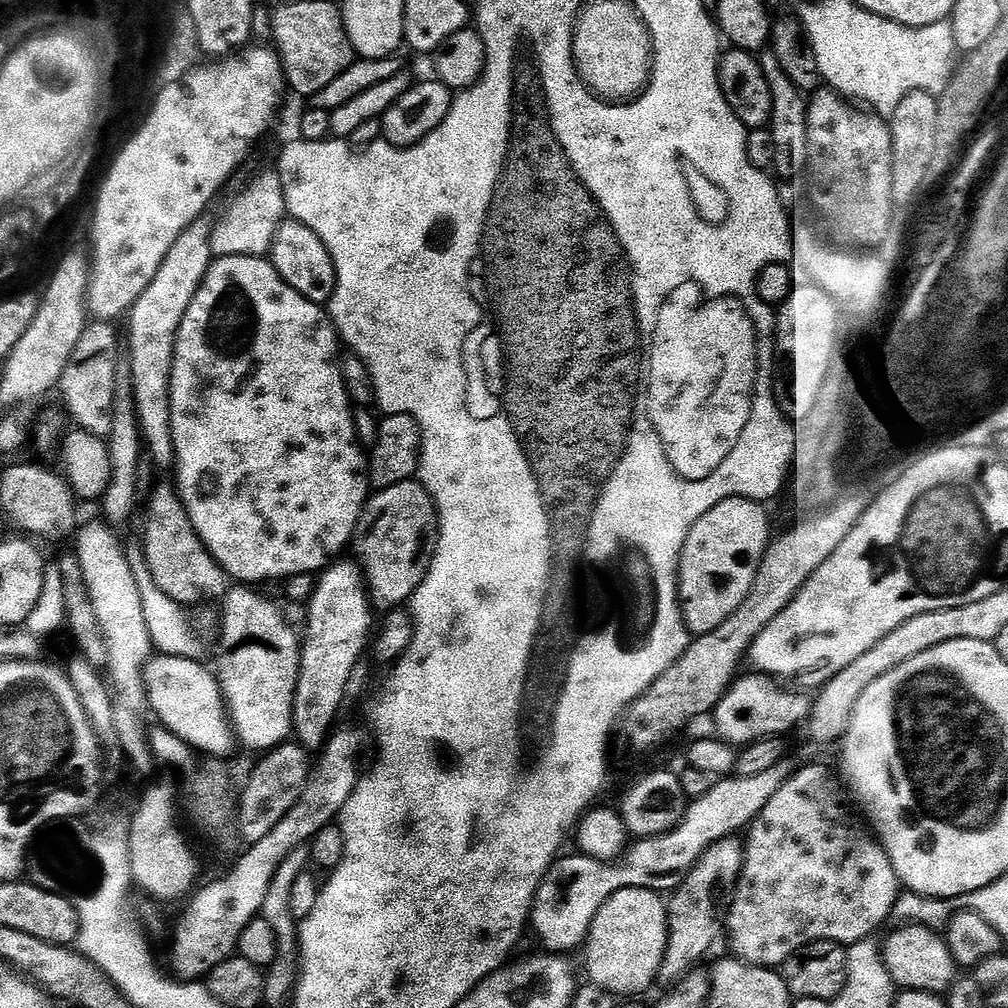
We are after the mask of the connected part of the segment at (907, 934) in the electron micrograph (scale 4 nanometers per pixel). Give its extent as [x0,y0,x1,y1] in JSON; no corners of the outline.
[883,924,958,994]

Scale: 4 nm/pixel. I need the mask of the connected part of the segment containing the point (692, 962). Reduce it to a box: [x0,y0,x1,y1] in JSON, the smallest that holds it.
[659,835,744,986]

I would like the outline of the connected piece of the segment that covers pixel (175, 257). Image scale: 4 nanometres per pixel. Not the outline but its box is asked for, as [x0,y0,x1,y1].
[126,223,214,469]

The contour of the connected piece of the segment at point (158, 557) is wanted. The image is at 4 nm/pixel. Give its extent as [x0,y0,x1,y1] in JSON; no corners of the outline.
[142,483,230,606]

